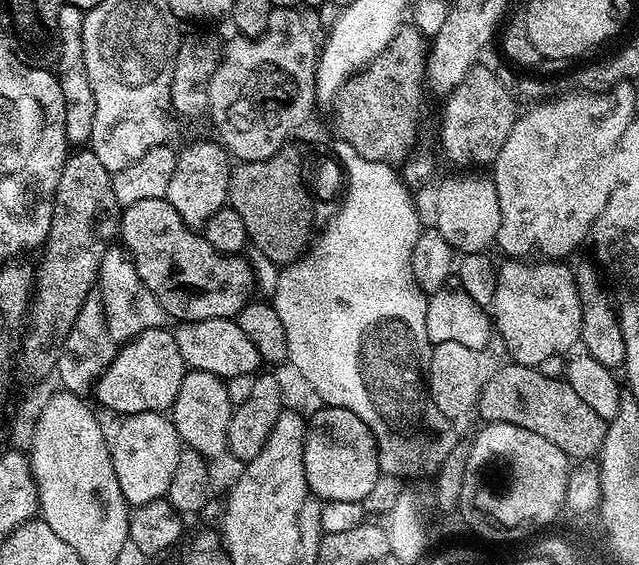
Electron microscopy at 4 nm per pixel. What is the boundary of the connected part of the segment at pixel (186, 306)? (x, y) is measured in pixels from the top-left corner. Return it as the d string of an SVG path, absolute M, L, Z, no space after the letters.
M167 198L125 206L118 215L118 239L165 316L173 315L176 321L230 319L253 298L251 265L240 255L223 255L212 248L203 234L184 224Z

